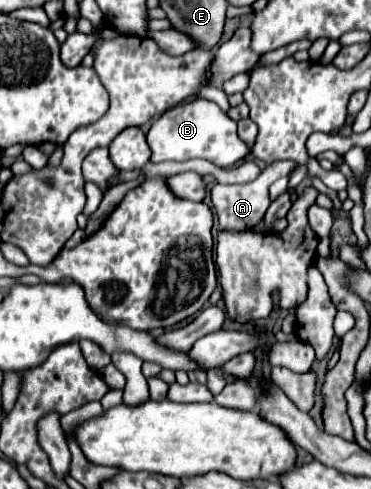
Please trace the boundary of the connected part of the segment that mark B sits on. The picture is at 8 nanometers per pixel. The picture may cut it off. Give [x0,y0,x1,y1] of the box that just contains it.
[148,97,250,167]

